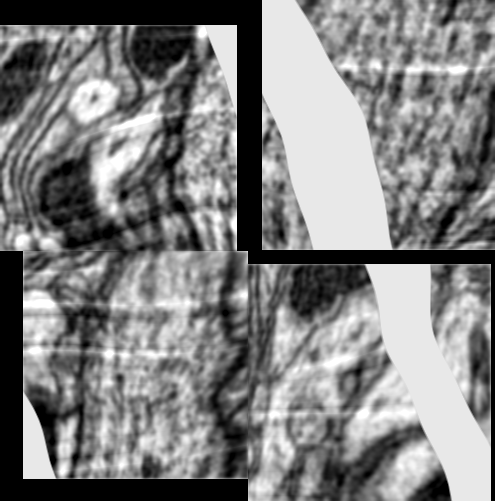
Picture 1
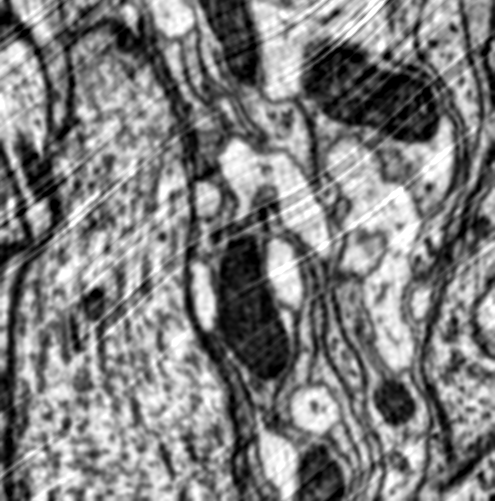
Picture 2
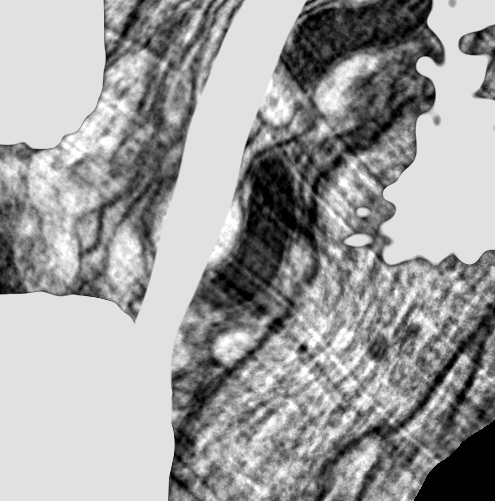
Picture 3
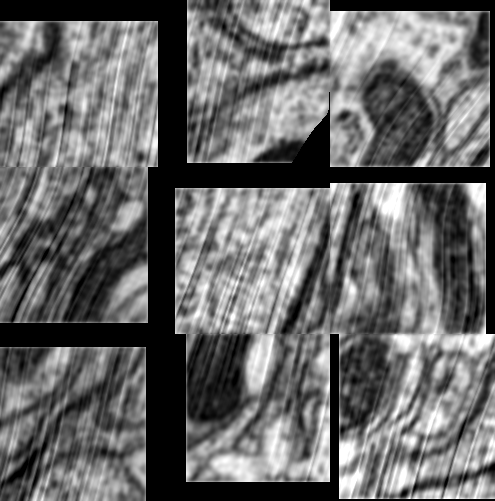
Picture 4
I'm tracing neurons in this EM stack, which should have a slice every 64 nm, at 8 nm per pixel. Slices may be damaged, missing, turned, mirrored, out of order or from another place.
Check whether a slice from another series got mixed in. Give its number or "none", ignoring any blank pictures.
none

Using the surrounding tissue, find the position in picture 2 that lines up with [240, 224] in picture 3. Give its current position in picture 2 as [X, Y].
[278, 293]

